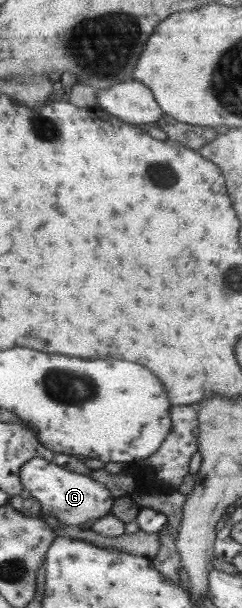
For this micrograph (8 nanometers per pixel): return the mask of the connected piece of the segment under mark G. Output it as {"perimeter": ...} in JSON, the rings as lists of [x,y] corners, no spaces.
{"perimeter":[[[42,458],[28,460],[20,468],[21,485],[30,492],[31,499],[35,498],[42,507],[42,512],[54,516],[68,526],[80,526],[89,520],[95,521],[110,515],[112,504],[116,500],[104,482],[64,468]]]}

